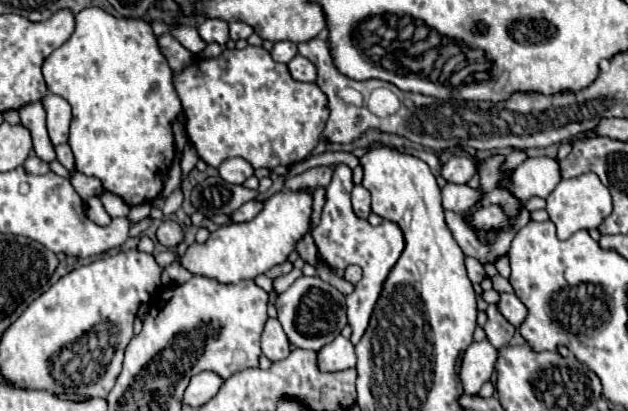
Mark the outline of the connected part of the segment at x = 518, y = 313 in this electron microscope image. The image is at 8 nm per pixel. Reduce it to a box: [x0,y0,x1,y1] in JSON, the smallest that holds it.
[497,294,527,328]

